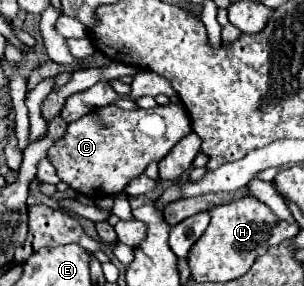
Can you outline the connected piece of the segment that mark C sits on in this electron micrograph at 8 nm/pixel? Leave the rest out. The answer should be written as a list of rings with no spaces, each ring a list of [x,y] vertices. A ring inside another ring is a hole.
[[[181,102],[151,110],[105,106],[71,122],[65,134],[53,142],[47,156],[61,182],[69,184],[71,190],[87,198],[103,198],[123,192],[133,178],[145,172],[151,160],[159,162],[187,134],[191,134],[191,120]]]

